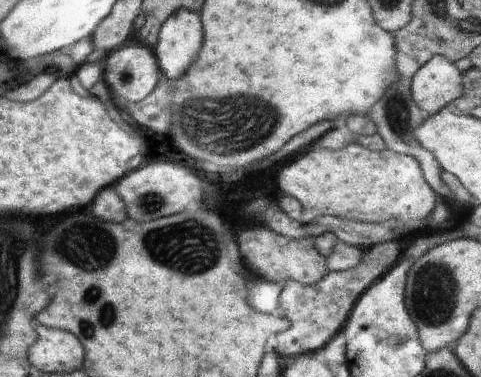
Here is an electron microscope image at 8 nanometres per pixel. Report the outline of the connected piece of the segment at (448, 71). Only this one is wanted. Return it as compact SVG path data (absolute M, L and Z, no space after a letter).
M444 55L431 57L412 77L411 91L415 103L428 115L436 115L440 109L463 96L463 79L460 79L463 75L450 60Z

